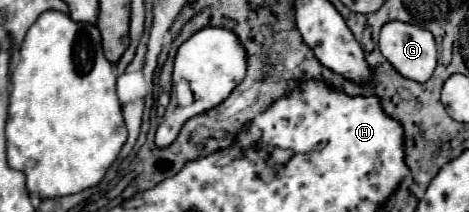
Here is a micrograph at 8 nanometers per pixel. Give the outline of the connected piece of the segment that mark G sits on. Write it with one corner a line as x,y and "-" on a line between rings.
387,22
381,28
381,38
379,38
379,48
383,52
383,56
391,62
391,66
401,72
405,78
411,78
415,82
427,82
435,70
437,64
437,46
435,46
435,38
433,34
417,24
409,24
409,22

